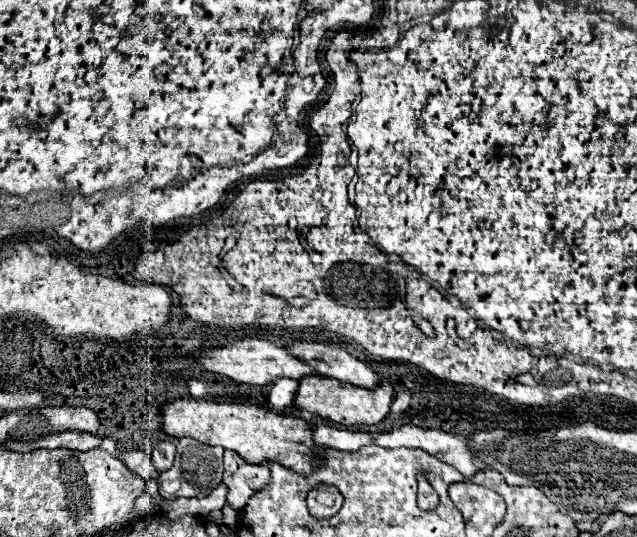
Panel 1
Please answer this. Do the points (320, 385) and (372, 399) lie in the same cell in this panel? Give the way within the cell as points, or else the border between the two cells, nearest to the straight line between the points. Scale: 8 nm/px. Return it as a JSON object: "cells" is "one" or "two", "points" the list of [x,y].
{"cells":"one","points":[[346,395]]}

